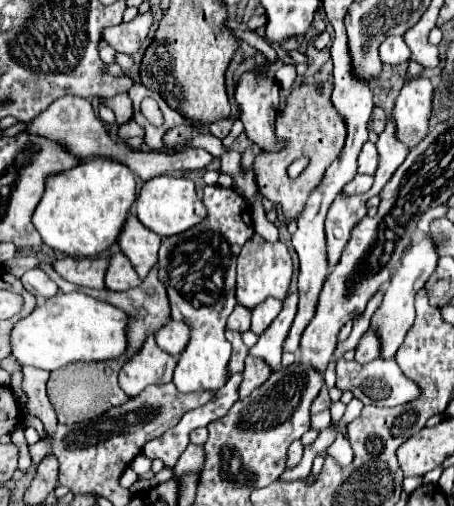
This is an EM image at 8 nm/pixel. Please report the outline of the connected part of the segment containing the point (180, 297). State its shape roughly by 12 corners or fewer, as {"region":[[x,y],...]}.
{"region":[[232,188],[208,218],[164,238],[158,278],[190,326],[182,394],[228,380],[236,258],[254,236]]}

